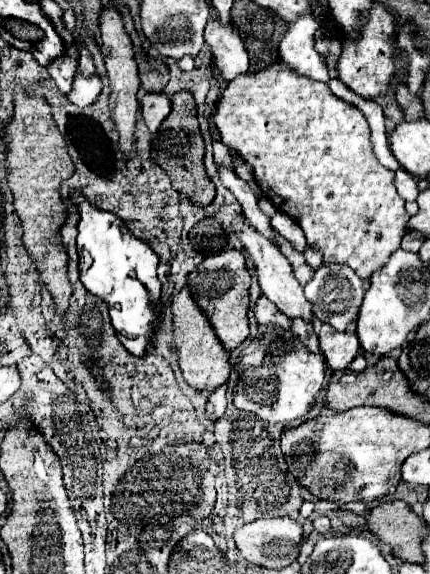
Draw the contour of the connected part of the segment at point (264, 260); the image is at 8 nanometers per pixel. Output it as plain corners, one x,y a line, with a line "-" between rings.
244,218
234,220
234,232
236,236
242,240
246,252
252,256
256,270
258,270
258,282
260,288
264,292
264,296
268,300
272,300
278,310
282,310
282,314
286,314
288,318
302,318
304,322
312,322
314,320
314,312
312,312
312,302
304,296
304,288
302,284
294,278
292,266
288,262
288,258
278,250
278,246
274,246
272,242
268,242
268,238
262,238
262,234
256,234
254,226
250,226

